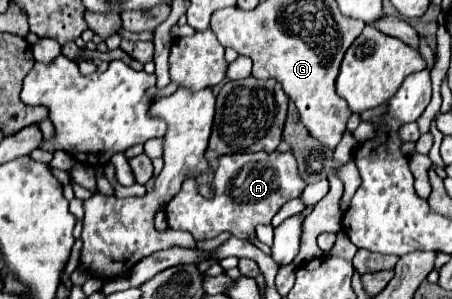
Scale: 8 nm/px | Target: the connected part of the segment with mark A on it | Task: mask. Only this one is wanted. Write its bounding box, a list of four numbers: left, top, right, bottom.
[166,152,304,242]

